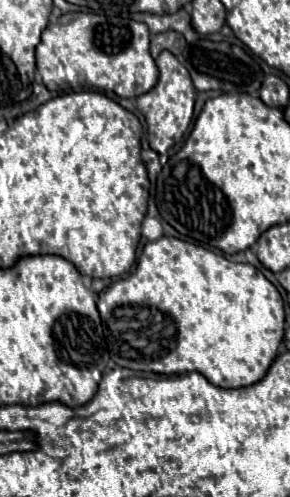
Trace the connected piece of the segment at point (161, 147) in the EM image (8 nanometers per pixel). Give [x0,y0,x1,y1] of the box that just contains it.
[136,52,196,154]

